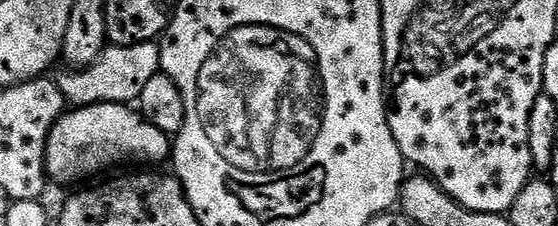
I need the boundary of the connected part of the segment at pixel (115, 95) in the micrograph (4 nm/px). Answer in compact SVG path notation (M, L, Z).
M155 43L104 47L103 51L88 67L64 70L57 82L64 100L75 107L92 107L98 103L121 103L131 105L138 100L141 89L155 75L160 74L159 47Z

